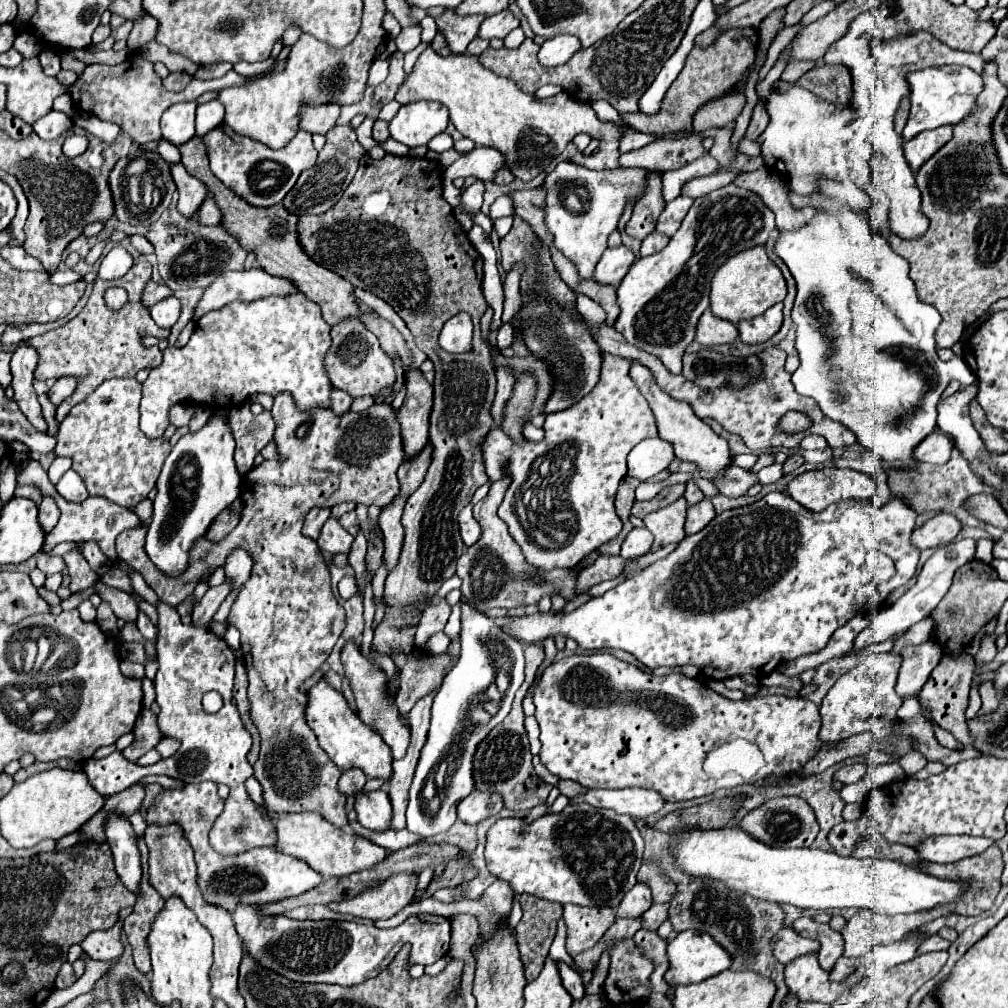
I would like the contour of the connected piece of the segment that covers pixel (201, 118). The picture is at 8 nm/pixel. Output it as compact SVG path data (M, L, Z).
M210 100L206 104L198 104L196 112L196 134L204 136L208 130L214 130L224 122L224 106L218 100Z

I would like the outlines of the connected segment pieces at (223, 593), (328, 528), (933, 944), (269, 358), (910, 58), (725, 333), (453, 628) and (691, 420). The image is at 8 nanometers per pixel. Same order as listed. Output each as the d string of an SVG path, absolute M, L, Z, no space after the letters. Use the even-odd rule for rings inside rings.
M226 582L220 584L220 586L216 586L216 588L210 588L210 590L204 594L204 598L200 600L200 604L194 606L194 610L192 610L192 624L206 628L208 622L212 620L214 612L218 610L218 606L220 606L220 604L224 602L224 598L228 596L228 592L230 592L230 584L226 584Z
M328 518L328 522L322 528L322 534L318 538L318 546L320 546L320 550L326 550L330 554L340 552L340 554L347 555L353 541L354 537L340 526L338 518Z
M934 934L928 937L922 946L918 948L917 956L921 954L926 954L926 952L934 952L934 951L943 951L948 950L951 942L943 939L938 934Z
M300 292L288 298L268 296L258 298L256 302L230 302L222 310L214 310L208 316L202 316L186 346L168 346L164 350L162 364L154 368L144 382L140 402L140 430L148 438L162 438L170 424L168 410L174 404L186 404L188 400L206 408L232 408L246 402L252 394L276 396L288 392L292 394L298 410L310 410L316 406L330 408L332 384L324 370L324 354L328 352L330 344L330 326L324 322L320 306Z
M916 32L898 40L884 40L880 46L872 46L872 56L876 62L876 84L870 92L870 112L864 118L864 124L872 124L872 134L868 136L868 142L872 144L872 184L886 192L890 200L888 208L888 224L894 234L900 238L918 238L928 228L926 216L920 212L920 190L914 182L914 174L902 154L902 136L894 132L894 114L904 96L910 94L908 90L908 74L912 70L924 70L928 66L944 66L944 64L962 64L972 68L974 72L982 74L986 62L978 54L968 52L956 52L942 42L938 42L928 32Z
M710 310L700 316L696 342L702 346L716 346L716 344L732 344L738 338L738 330L732 322L716 318Z
M461 602L452 607L451 615L445 625L444 633L451 639L459 638L461 632Z
M632 364L630 366L630 378L634 380L640 394L646 398L650 410L654 412L660 438L664 438L666 442L672 444L674 456L680 460L686 460L686 462L694 462L698 472L700 472L700 478L706 478L706 480L722 478L724 470L732 464L732 452L728 448L728 442L722 436L718 436L706 422L696 418L692 414L692 408L688 408L686 402L678 402L672 396L664 394L664 390L656 384L652 372L648 372L644 366Z

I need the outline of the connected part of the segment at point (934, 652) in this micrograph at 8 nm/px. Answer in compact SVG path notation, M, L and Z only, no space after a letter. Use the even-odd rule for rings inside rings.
M924 642L918 646L908 644L898 652L898 656L902 658L902 666L898 670L896 692L900 694L900 698L906 698L916 696L922 690L930 672L940 662L942 650L940 646L936 646L936 642Z

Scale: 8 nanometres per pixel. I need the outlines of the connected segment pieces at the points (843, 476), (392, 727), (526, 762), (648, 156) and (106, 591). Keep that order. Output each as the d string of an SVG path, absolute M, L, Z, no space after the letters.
M822 468L822 470L804 472L788 484L788 494L812 512L820 512L820 510L828 508L830 504L834 504L838 500L846 500L846 498L868 500L874 496L874 492L876 492L876 484L868 474L862 474L856 470L842 470L842 468Z
M348 642L346 648L342 650L342 664L344 664L344 668L346 668L346 674L348 674L350 682L352 682L352 690L354 690L354 694L356 694L360 718L362 718L368 726L372 726L372 728L384 738L384 742L386 742L386 744L390 746L390 750L392 750L392 760L404 758L406 748L408 748L408 740L410 740L410 730L408 730L408 726L404 726L404 724L400 722L400 712L398 712L398 708L396 708L396 704L394 704L394 698L392 698L392 694L386 690L386 674L384 674L382 670L376 670L374 664L372 664L366 656L362 656L362 654L358 652L358 648L356 648L352 642Z
M526 646L524 654L526 654L526 680L520 686L520 690L516 692L510 714L486 736L486 740L478 746L478 750L474 754L476 788L502 794L504 806L508 810L532 810L534 806L544 804L552 790L552 786L542 782L542 778L534 772L530 744L528 744L528 736L524 730L524 712L522 712L522 698L526 696L526 690L534 682L534 674L544 660L544 650L538 646Z
M694 134L688 140L686 138L674 138L674 140L656 140L644 148L638 148L634 152L626 152L620 156L622 166L640 166L646 170L674 170L680 168L700 156L704 156L702 146L704 136Z
M96 582L96 588L98 588L98 594L102 600L106 600L114 614L122 620L122 622L134 622L136 616L138 616L138 606L134 602L134 598L126 592L120 592L116 588L110 588L110 586L104 586L102 582Z

